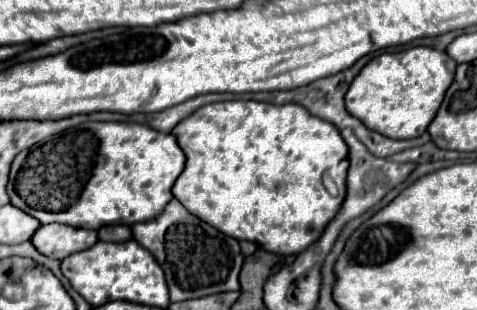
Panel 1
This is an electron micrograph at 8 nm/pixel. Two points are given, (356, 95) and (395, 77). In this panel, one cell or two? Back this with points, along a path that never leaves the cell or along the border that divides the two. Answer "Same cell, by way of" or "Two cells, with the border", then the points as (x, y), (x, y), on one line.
Same cell, by way of (360, 86), (380, 75)

